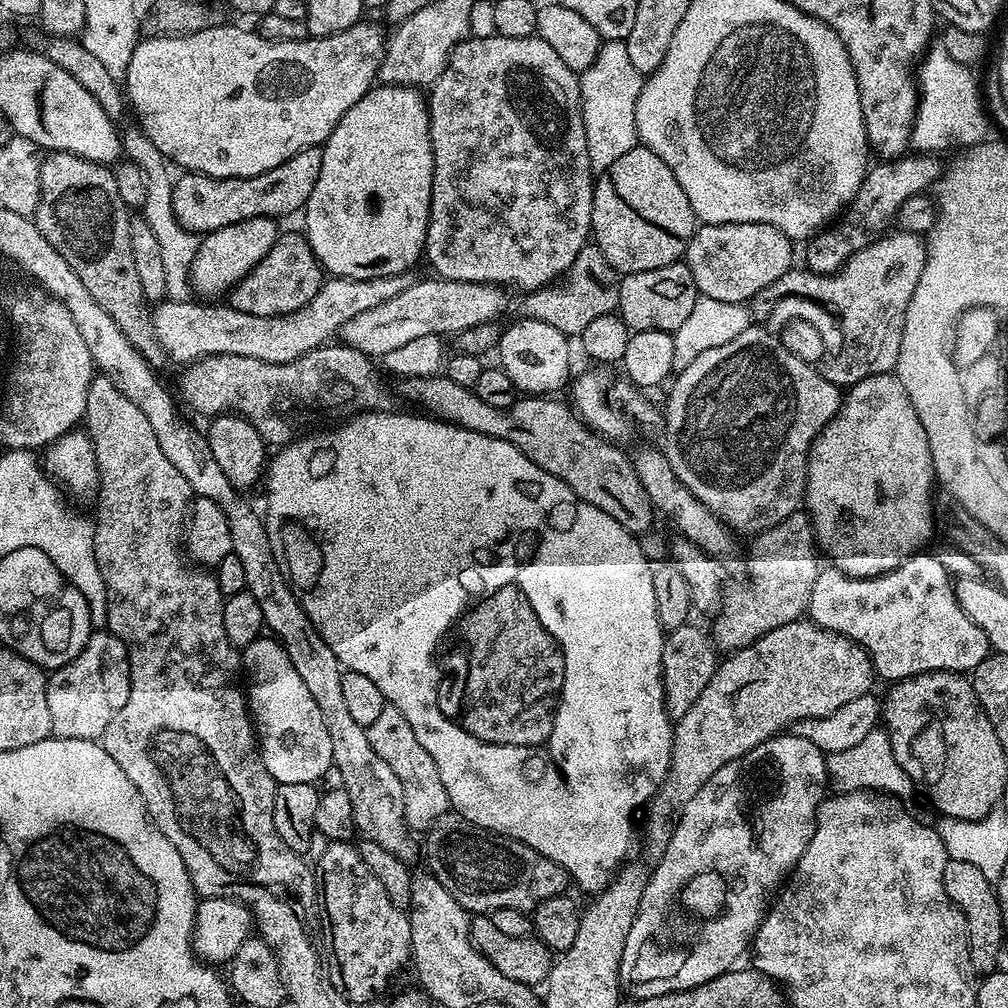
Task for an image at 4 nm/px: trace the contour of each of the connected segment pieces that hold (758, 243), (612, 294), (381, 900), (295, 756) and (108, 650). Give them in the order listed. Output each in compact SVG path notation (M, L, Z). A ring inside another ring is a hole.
M758 222L700 224L690 238L686 263L699 295L718 298L718 302L747 305L782 274L791 272L793 241L782 230Z
M589 242L584 245L578 258L574 258L572 267L563 282L540 288L523 297L523 315L529 320L547 322L564 336L579 338L582 330L586 330L586 325L594 322L594 318L602 318L602 314L617 311L620 281L621 277L612 269L610 262L606 262L602 250L597 248L595 243Z
M332 842L327 847L320 856L318 867L322 916L324 912L328 919L326 963L344 995L353 1005L360 1006L382 995L388 983L399 974L400 967L409 963L412 935L408 912L394 906L390 894L386 894L374 870L370 870L370 866L366 866L360 857L359 847L355 843Z
M261 638L250 642L242 650L242 672L248 675L246 703L254 721L260 757L277 784L323 781L326 770L333 764L330 733L322 723L322 714L314 694L302 682L294 662L286 654L284 645L275 638Z
M107 630L93 631L86 646L66 666L48 676L46 706L50 706L52 736L99 741L110 718L128 697L128 648Z

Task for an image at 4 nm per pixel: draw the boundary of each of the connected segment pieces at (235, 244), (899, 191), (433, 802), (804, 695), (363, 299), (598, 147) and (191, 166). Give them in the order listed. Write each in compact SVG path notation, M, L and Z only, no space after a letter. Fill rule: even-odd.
M270 216L246 218L242 222L234 222L230 226L222 226L218 230L207 233L197 243L194 262L192 263L192 291L204 298L220 298L231 293L236 283L276 244L282 235L277 221Z
M905 154L898 160L886 160L876 162L868 169L864 176L864 181L856 197L848 203L848 207L843 209L827 226L820 229L815 236L807 241L808 249L804 252L803 263L807 271L817 272L819 276L831 276L833 272L839 272L842 265L858 250L870 246L875 240L879 240L885 235L887 224L891 225L896 218L896 212L901 208L911 196L918 196L927 193L935 185L942 175L942 164L935 155L932 154Z
M385 703L382 714L378 714L378 722L368 728L370 746L374 746L374 754L382 758L394 770L398 782L402 782L402 798L404 799L404 813L409 828L424 834L437 827L450 812L446 786L442 786L442 774L438 774L438 766L434 766L434 758L426 754L422 742L410 730L410 722L390 703Z
M808 618L778 626L765 636L759 636L750 646L737 648L735 652L725 655L717 663L710 682L706 682L706 690L698 694L698 702L694 702L694 706L690 706L690 710L686 710L686 714L675 721L672 729L672 765L668 778L663 781L662 787L646 808L649 846L656 854L663 853L672 836L678 806L683 806L690 798L694 798L706 786L706 782L714 778L717 770L726 766L726 762L742 758L742 754L754 750L772 736L781 735L799 720L817 720L829 716L834 714L834 710L838 710L838 706L846 706L846 702L854 698L869 695L873 691L872 680L874 681L872 660L859 644L836 632L824 631Z
M411 271L403 272L397 276L387 276L386 278L366 278L365 280L355 280L345 276L334 276L325 279L323 286L298 310L290 314L281 316L259 316L258 314L246 314L242 310L229 306L224 302L200 302L195 304L195 299L170 300L163 299L151 309L152 325L154 334L162 346L162 350L169 357L172 356L180 363L180 366L187 366L196 360L201 360L204 356L217 356L218 354L242 354L242 358L258 358L262 362L271 364L282 364L290 362L299 356L305 356L310 350L323 348L325 344L333 339L332 336L339 333L350 322L350 318L363 314L366 310L374 310L374 306L379 306L382 302L387 302L390 298L395 298L402 294L414 282Z
M610 40L600 45L600 52L594 62L580 77L580 105L582 118L586 126L586 146L590 154L593 173L605 172L626 150L637 147L636 123L634 110L638 94L642 90L645 77L630 62L626 46L622 40Z
M225 22L217 28L198 30L194 34L185 36L148 36L141 39L130 58L130 64L122 79L122 88L126 93L127 103L136 111L138 127L158 146L165 161L177 160L181 169L189 172L202 172L214 178L230 178L231 176L257 176L266 170L274 170L282 162L294 158L307 148L320 148L330 138L334 126L377 83L380 74L380 59L384 56L386 32L376 24L361 22L350 26L350 30L342 30L338 34L329 36L314 36L298 42L270 42L270 38L262 38L259 32L244 28L231 28L231 23Z

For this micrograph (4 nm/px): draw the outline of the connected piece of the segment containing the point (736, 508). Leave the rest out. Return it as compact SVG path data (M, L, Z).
M767 327L764 328L747 328L745 332L738 334L738 338L734 338L734 342L726 342L726 346L714 346L714 350L705 350L703 354L698 354L698 358L694 358L694 362L690 362L686 370L675 373L671 381L672 389L668 392L668 405L664 408L664 457L670 462L674 474L678 474L682 486L686 486L686 490L690 490L690 494L694 494L694 498L702 506L706 506L706 510L710 510L725 527L736 534L764 532L798 511L808 487L808 452L816 441L816 435L835 418L842 403L841 385L827 380L819 367L815 368L802 357L795 356L797 353L793 349L786 347Z

